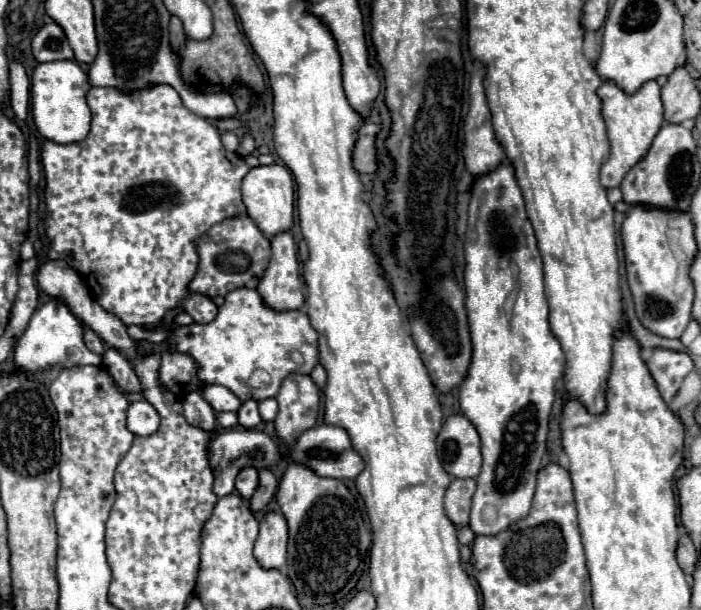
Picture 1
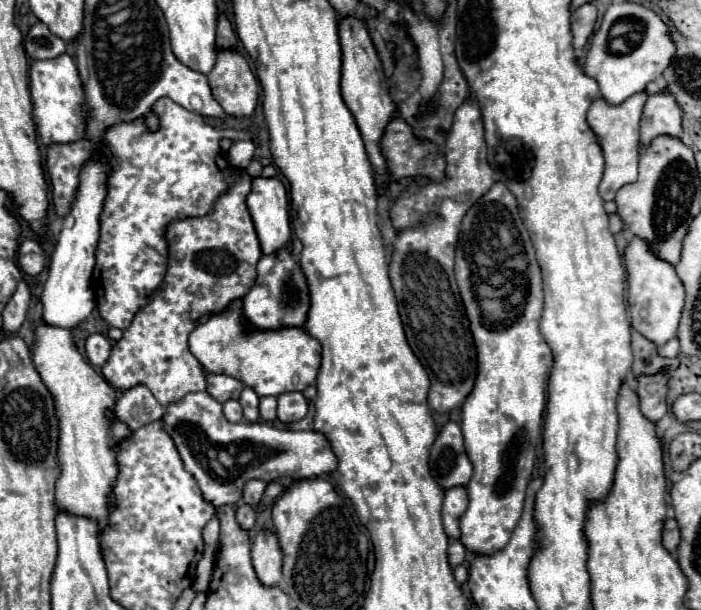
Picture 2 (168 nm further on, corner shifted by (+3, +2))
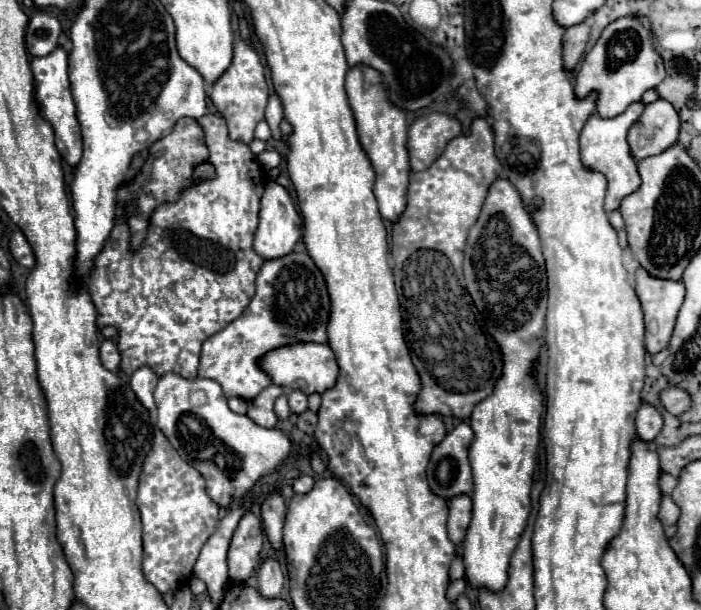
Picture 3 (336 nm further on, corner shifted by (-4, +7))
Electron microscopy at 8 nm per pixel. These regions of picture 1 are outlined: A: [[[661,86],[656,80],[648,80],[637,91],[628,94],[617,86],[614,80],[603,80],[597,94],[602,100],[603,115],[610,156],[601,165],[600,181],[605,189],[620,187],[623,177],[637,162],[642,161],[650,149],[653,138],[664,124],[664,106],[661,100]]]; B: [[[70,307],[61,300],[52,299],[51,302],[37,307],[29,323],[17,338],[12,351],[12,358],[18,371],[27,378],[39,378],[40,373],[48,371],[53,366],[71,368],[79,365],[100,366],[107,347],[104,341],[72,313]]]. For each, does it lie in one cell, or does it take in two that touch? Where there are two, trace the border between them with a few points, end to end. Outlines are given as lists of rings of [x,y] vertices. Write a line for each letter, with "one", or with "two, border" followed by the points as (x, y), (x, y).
A: one
B: two, border (85, 326), (82, 329), (82, 341), (92, 351), (102, 354)

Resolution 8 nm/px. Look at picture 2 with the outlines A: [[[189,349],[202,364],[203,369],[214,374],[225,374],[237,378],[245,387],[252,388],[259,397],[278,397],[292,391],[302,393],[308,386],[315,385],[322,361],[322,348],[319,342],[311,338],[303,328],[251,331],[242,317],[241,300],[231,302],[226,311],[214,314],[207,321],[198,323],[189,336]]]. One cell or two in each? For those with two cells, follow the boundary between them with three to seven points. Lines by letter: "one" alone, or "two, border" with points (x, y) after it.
A: one

